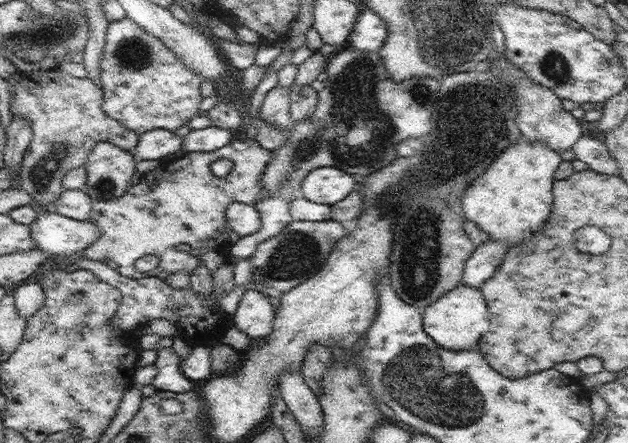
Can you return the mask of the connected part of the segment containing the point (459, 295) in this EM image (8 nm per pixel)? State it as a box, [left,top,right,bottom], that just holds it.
[422,282,490,351]

